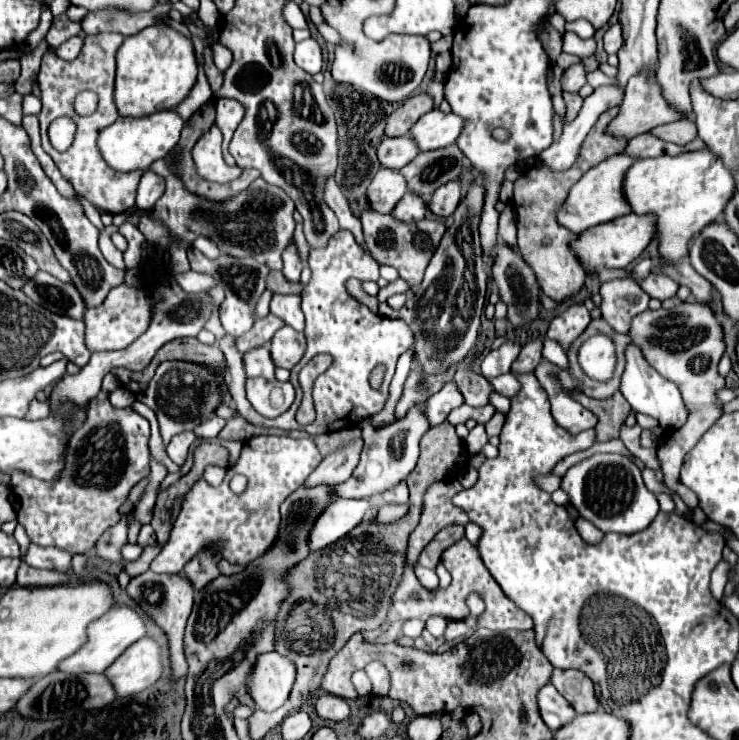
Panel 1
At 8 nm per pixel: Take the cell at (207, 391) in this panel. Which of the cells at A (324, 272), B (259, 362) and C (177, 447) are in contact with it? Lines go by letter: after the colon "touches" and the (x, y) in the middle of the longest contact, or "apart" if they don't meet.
A: touches (226, 382)
B: apart
C: touches (178, 433)

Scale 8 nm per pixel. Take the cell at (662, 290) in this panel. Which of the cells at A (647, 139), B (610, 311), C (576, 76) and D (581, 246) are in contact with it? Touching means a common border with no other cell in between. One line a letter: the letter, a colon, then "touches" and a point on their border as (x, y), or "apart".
A: apart
B: touches (644, 290)
C: apart
D: apart

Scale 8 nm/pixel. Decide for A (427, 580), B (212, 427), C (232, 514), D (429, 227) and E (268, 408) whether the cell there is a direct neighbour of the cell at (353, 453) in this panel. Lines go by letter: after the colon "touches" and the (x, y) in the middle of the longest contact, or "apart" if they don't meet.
A: apart
B: apart
C: touches (313, 471)
D: apart
E: apart

